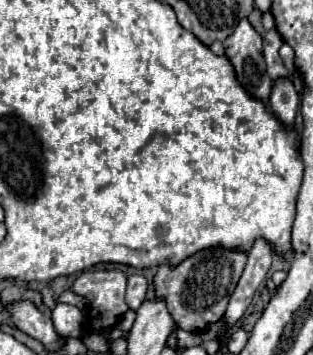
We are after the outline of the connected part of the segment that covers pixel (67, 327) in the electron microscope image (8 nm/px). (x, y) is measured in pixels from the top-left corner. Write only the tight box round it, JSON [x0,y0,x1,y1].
[53,302,85,336]

